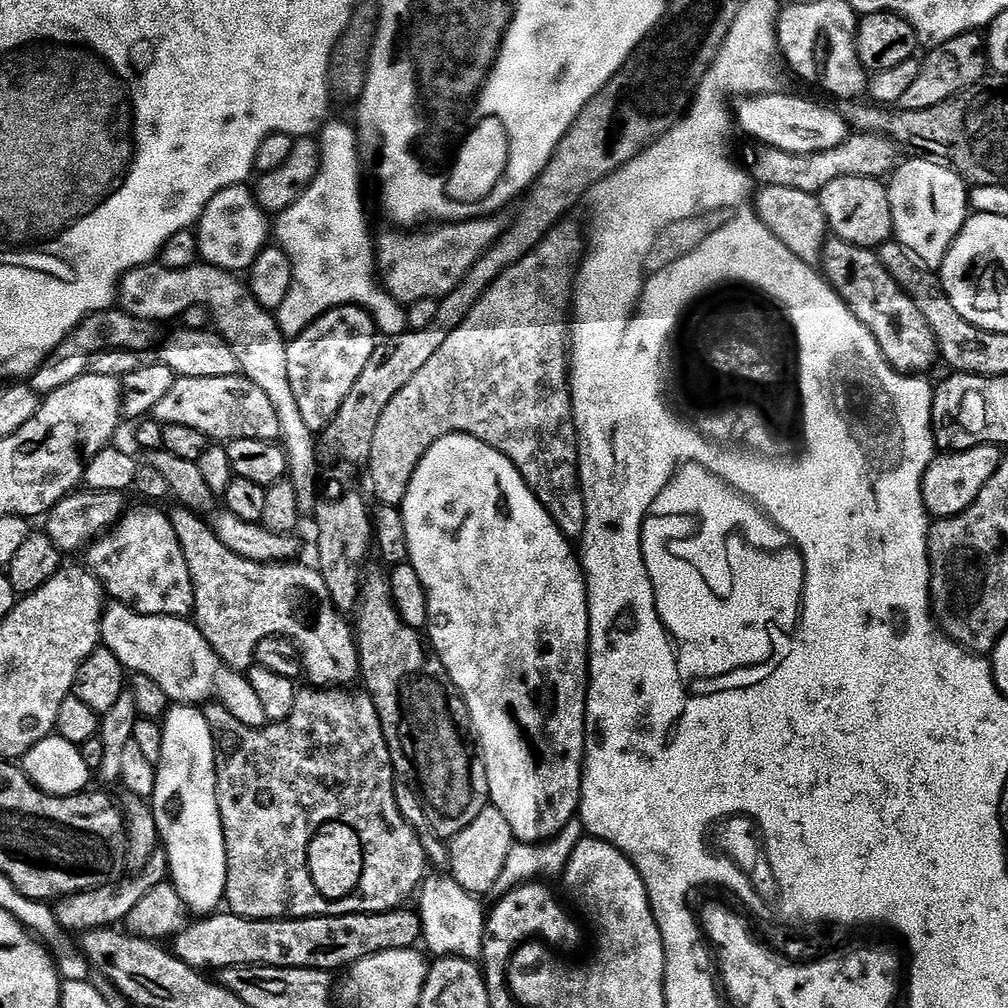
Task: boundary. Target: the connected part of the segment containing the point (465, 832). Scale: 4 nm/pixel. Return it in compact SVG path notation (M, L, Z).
M485 806L478 814L478 818L470 822L470 826L466 826L457 836L447 841L451 878L456 880L462 890L472 896L487 897L495 886L499 874L502 873L503 866L506 865L506 858L510 854L513 843L510 822L506 822L506 818L497 808Z

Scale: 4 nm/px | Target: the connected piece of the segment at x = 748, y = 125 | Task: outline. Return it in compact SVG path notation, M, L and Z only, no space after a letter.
M761 94L739 101L740 128L746 135L753 136L756 142L787 152L821 152L830 150L848 139L850 129L839 111L822 108L796 96L776 95Z

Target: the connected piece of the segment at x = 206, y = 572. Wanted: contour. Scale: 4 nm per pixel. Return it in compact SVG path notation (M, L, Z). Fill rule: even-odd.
M183 506L177 509L170 519L196 591L194 623L206 642L212 640L211 647L216 644L232 664L240 664L240 673L244 674L253 667L258 642L278 636L294 645L302 672L308 675L313 689L336 690L346 686L342 684L357 683L360 655L353 625L337 611L315 567L296 564L300 562L250 562L226 550L207 519L199 520L195 511Z

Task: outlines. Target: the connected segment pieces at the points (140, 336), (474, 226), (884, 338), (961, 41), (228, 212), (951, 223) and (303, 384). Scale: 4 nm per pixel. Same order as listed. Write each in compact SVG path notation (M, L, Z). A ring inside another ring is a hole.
M123 310L95 312L92 316L87 316L73 332L68 333L67 338L44 359L44 365L32 373L31 387L40 394L62 390L66 382L74 382L74 378L83 376L88 371L90 354L98 354L103 348L121 348L127 352L147 354L152 347L155 349L161 343L160 328L161 325L157 321L134 318Z
M500 218L440 222L432 226L436 228L424 228L421 232L396 230L400 232L377 235L374 268L384 291L394 297L396 303L405 306L423 300L439 301L450 295L485 252L504 235L506 224L496 219Z
M829 238L824 241L824 249L820 254L818 268L828 285L843 298L845 306L858 318L858 322L865 324L870 330L870 334L874 334L885 360L897 372L924 374L924 371L932 363L937 363L936 339L933 338L928 323L922 318L922 312L918 310L918 306L914 306L914 302L898 286L898 282L894 282L894 278L890 278L886 266L882 266L879 255L873 249L854 246L845 240Z
M979 31L963 32L958 38L950 38L942 46L931 49L928 57L920 60L918 78L902 94L899 107L906 112L921 112L930 110L942 102L952 100L979 84L989 75L988 45L985 37Z
M237 186L222 190L204 207L195 229L199 259L213 268L222 269L223 272L247 273L258 254L269 243L269 217L256 204L255 195L246 189L247 187Z
M927 158L908 159L912 160L906 161L901 168L899 165L886 184L892 231L902 246L910 246L914 254L920 255L927 268L939 270L944 265L944 255L969 218L970 188L947 164Z
M344 305L320 316L300 336L293 337L287 343L287 378L302 420L313 434L320 434L320 431L327 431L331 427L346 395L350 394L350 389L358 380L359 374L362 374L363 367L370 362L370 355L378 343L377 334L372 317L363 308Z

